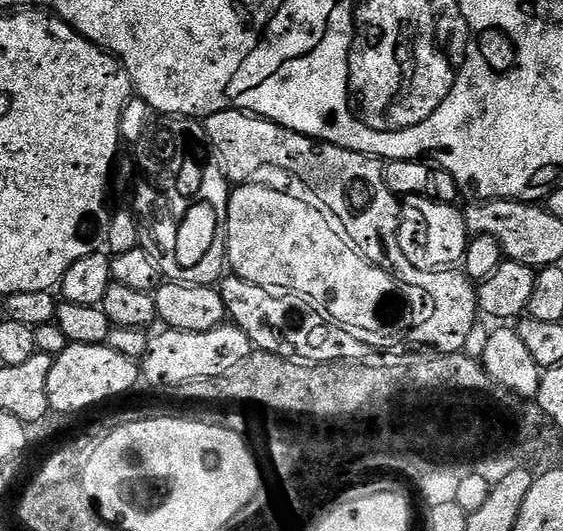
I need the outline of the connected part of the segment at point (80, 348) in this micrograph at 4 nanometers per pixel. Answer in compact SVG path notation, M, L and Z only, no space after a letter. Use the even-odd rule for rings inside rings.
M107 343L103 345L69 344L62 355L54 358L50 367L50 379L46 379L48 407L56 413L71 415L88 409L91 405L100 405L111 397L120 397L128 393L142 377L142 369L126 355L118 355Z

